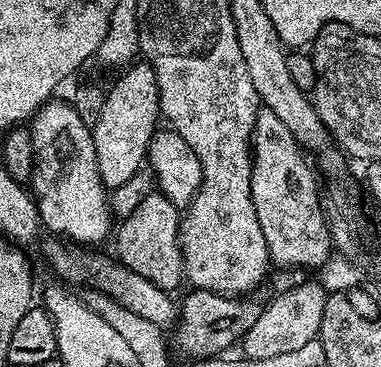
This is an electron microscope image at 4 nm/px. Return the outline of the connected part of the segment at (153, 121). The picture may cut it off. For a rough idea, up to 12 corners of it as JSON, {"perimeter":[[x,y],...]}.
{"perimeter":[[134,62],[109,85],[92,125],[110,190],[148,160],[160,124],[153,68]]}

